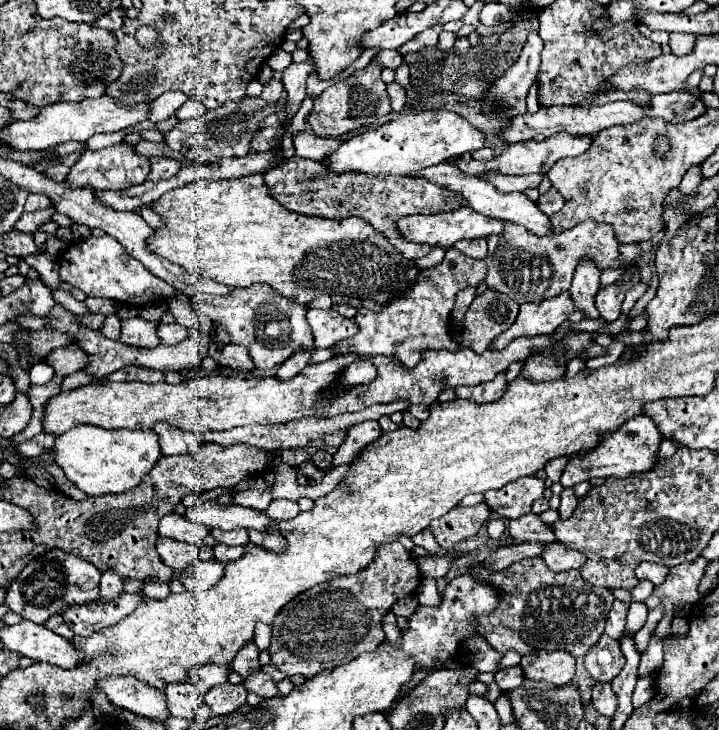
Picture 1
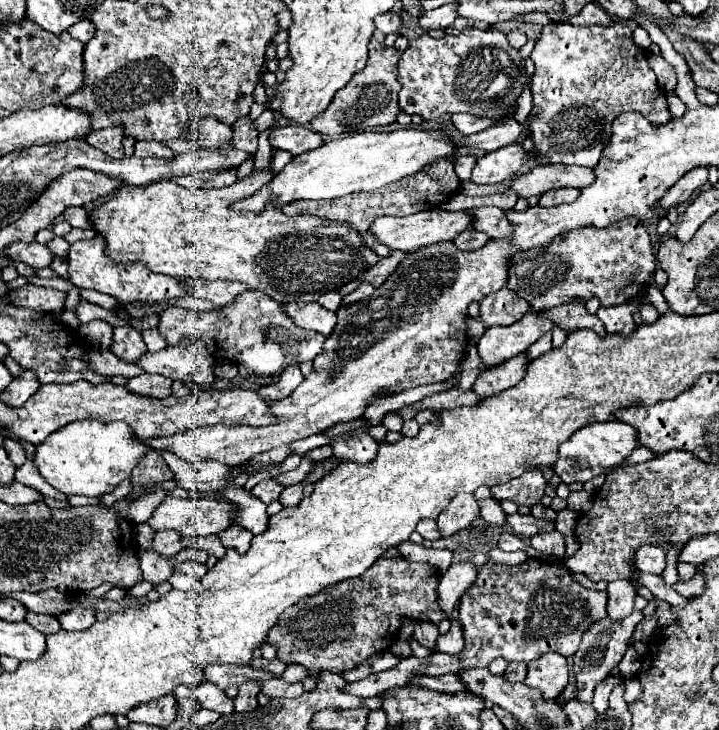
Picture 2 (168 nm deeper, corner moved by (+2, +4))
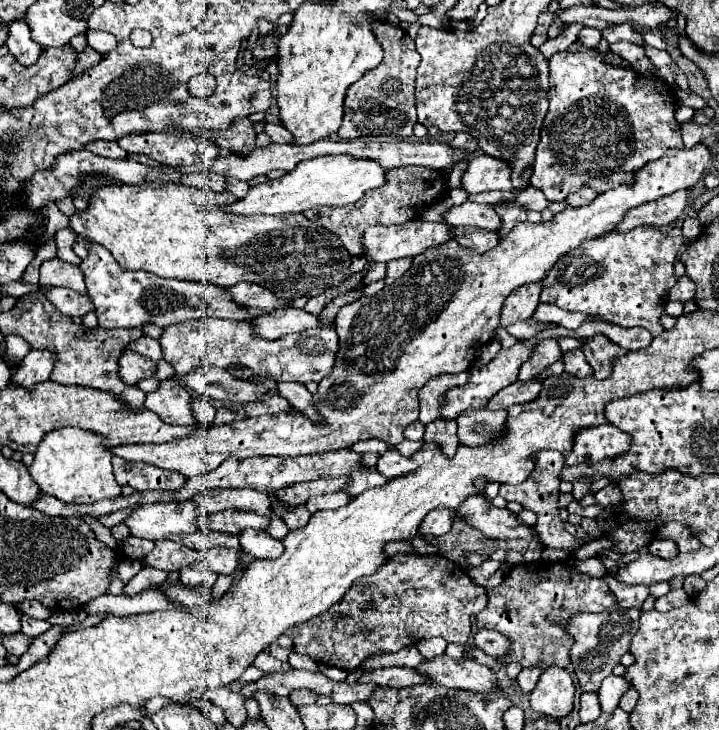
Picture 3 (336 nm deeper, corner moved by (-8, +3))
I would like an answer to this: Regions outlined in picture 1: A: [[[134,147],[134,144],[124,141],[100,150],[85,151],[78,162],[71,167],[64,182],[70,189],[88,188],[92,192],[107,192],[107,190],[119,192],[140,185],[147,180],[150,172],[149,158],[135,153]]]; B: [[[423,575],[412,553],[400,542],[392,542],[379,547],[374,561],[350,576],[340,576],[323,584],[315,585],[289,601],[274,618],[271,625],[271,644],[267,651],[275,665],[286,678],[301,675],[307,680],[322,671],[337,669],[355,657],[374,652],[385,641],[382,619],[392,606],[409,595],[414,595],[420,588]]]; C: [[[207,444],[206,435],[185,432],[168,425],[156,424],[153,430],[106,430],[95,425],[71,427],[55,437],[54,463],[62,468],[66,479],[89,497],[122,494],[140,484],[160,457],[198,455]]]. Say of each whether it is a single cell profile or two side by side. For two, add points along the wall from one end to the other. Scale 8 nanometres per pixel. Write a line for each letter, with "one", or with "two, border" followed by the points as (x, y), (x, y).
A: one
B: one
C: two, border (152, 430), (157, 436), (159, 450), (162, 455)

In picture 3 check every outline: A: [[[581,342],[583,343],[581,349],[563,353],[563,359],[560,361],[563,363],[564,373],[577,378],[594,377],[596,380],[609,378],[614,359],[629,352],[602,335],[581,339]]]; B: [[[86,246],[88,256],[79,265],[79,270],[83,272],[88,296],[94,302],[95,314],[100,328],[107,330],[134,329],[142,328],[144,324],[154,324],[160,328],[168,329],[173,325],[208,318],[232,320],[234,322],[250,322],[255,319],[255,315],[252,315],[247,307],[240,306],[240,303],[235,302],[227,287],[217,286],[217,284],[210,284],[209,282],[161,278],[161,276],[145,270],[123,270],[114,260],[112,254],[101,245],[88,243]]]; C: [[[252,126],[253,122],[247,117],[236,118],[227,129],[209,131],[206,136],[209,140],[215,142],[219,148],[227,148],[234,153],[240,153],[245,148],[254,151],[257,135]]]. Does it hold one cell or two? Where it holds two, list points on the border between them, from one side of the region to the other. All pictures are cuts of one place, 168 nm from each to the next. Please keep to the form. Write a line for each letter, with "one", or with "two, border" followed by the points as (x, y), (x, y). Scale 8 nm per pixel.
A: two, border (581, 348), (583, 356), (593, 370), (593, 376)
B: one
C: one

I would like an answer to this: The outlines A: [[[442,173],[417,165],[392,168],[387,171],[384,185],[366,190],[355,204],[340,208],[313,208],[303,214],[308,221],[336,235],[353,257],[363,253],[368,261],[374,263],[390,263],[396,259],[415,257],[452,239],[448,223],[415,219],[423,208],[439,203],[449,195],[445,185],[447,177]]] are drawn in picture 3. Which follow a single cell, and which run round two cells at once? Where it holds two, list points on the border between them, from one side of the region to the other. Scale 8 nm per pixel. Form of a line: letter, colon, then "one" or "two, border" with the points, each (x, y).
A: two, border (414, 219), (393, 225), (371, 224), (366, 226), (360, 233), (360, 244), (363, 252)

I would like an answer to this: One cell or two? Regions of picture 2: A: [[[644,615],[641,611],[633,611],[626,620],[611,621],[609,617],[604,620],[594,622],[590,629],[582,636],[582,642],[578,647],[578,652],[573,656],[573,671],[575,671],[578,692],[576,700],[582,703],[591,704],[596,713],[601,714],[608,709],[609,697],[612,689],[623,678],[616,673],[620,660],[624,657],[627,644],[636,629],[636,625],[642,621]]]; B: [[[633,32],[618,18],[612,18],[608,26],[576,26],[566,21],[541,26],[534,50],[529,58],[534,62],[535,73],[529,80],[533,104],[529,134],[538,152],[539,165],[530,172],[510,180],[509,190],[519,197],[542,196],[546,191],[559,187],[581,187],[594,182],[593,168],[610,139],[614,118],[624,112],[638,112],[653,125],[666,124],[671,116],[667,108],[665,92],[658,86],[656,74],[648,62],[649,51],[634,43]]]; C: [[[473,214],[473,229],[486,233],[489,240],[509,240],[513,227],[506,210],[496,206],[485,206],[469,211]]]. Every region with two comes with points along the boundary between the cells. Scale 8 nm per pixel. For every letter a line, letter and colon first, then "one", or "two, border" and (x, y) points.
A: two, border (615, 673), (606, 676), (594, 688), (591, 703)
B: two, border (539, 164), (554, 162), (578, 164), (592, 168)
C: one

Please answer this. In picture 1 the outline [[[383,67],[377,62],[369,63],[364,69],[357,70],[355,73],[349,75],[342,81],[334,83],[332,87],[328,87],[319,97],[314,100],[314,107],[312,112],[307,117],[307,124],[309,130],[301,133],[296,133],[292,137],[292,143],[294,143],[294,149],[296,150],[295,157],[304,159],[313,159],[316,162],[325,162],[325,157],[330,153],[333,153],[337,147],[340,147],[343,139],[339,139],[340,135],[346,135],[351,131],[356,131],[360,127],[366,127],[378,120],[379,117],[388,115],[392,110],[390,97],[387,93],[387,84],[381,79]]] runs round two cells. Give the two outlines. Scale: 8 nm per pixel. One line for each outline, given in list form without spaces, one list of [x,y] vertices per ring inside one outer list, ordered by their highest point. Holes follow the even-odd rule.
[[[372,61],[364,69],[357,70],[342,81],[334,83],[319,97],[313,99],[314,107],[307,117],[309,131],[320,137],[339,138],[340,135],[366,127],[393,111],[387,84],[381,79],[382,70],[380,64]]]
[[[311,131],[296,133],[292,137],[295,157],[304,159],[313,159],[316,162],[325,162],[325,157],[333,153],[337,147],[340,147],[343,139],[328,138],[314,135]]]

